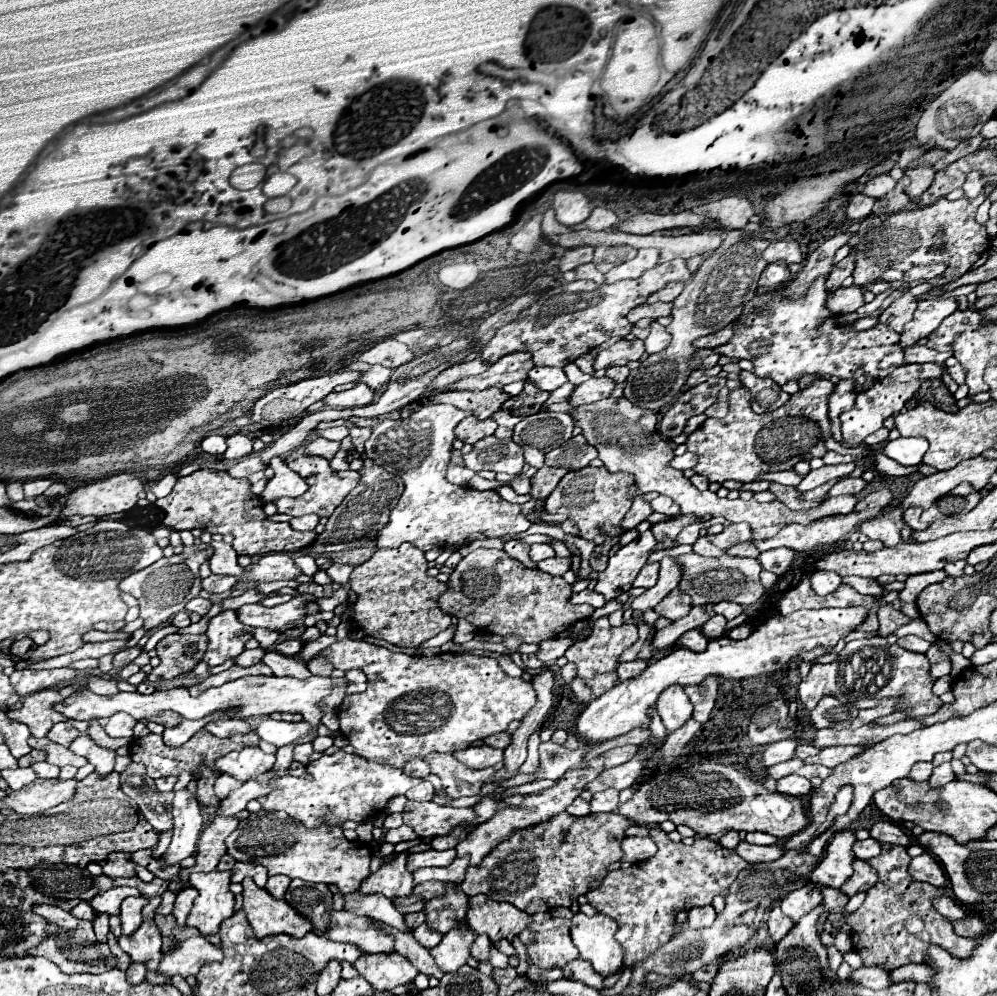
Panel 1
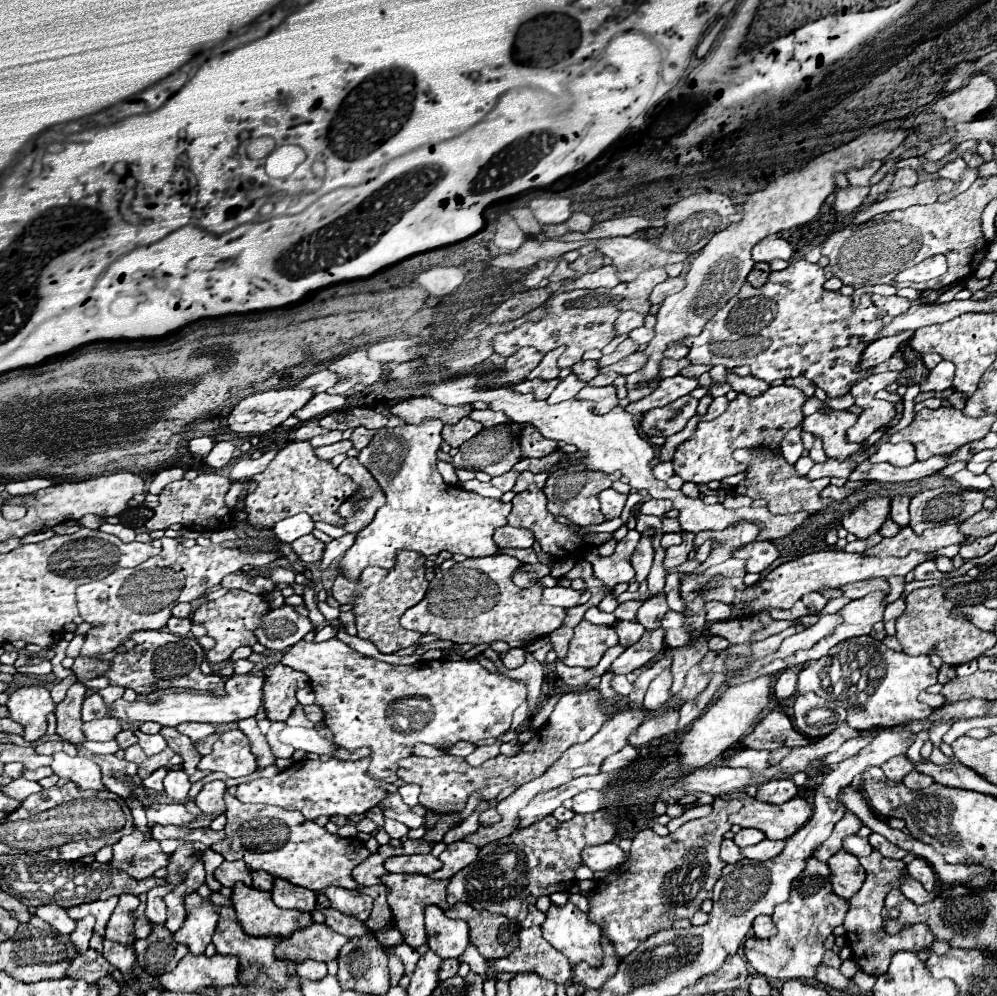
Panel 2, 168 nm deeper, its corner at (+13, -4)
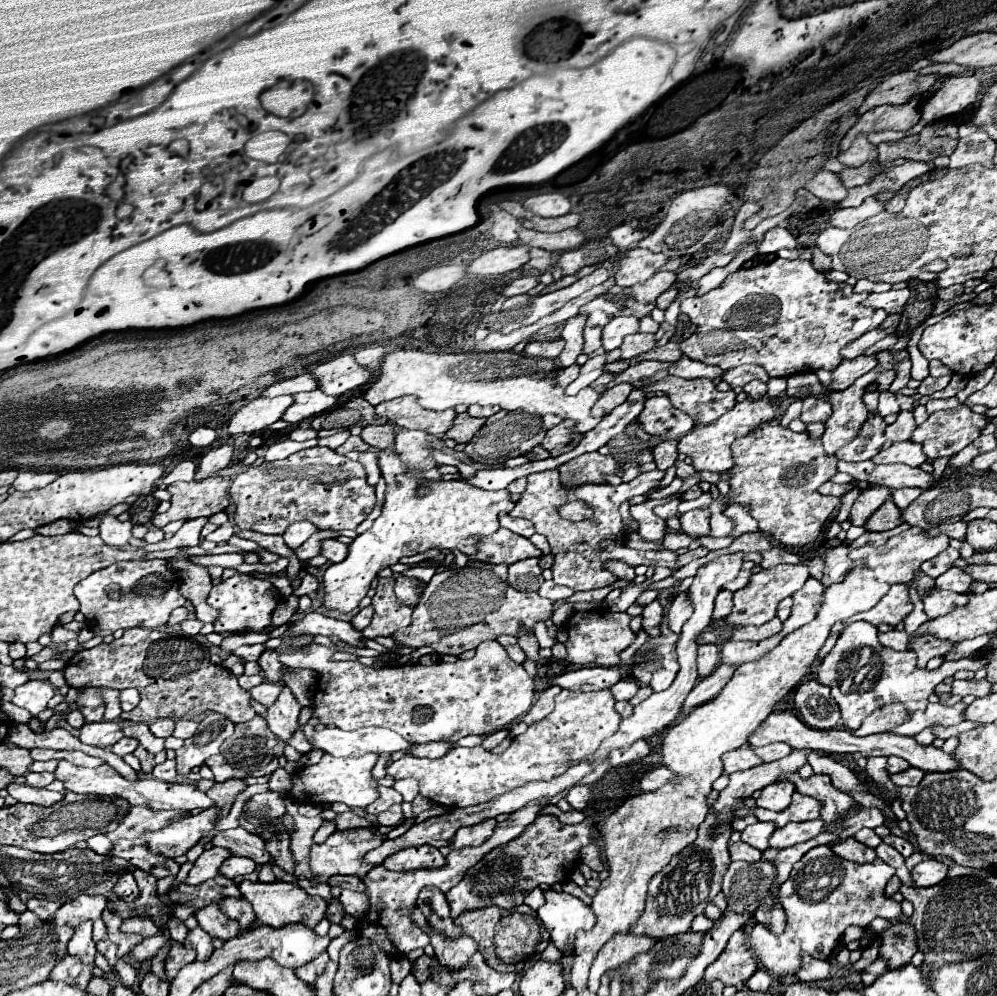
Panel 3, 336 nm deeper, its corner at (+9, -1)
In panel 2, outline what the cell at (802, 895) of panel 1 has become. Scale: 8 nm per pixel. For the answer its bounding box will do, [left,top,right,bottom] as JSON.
[744,858,848,980]

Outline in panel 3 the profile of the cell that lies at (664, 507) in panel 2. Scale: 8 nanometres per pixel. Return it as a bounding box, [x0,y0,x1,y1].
[654,499,680,519]

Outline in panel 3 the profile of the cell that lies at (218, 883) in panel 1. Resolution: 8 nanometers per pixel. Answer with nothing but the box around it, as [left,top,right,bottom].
[184,927,214,961]

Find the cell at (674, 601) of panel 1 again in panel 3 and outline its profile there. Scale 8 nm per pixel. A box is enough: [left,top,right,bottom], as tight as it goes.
[642,599,664,635]

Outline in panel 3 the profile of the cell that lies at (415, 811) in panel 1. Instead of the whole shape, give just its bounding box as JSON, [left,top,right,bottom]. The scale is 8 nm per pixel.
[366,785,402,815]

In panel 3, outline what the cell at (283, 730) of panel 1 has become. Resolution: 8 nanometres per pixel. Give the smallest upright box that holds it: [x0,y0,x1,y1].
[312,727,410,757]

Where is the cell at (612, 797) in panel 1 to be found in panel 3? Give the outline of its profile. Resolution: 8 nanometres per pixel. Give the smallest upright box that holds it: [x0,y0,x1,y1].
[566,785,590,809]

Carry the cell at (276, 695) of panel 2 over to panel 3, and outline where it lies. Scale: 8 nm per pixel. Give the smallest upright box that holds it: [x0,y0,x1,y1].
[258,649,282,681]

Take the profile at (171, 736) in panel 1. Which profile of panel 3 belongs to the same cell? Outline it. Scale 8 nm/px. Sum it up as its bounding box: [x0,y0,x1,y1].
[122,723,164,753]

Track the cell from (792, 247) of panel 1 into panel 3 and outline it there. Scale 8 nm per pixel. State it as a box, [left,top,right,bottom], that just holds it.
[758,227,796,255]

